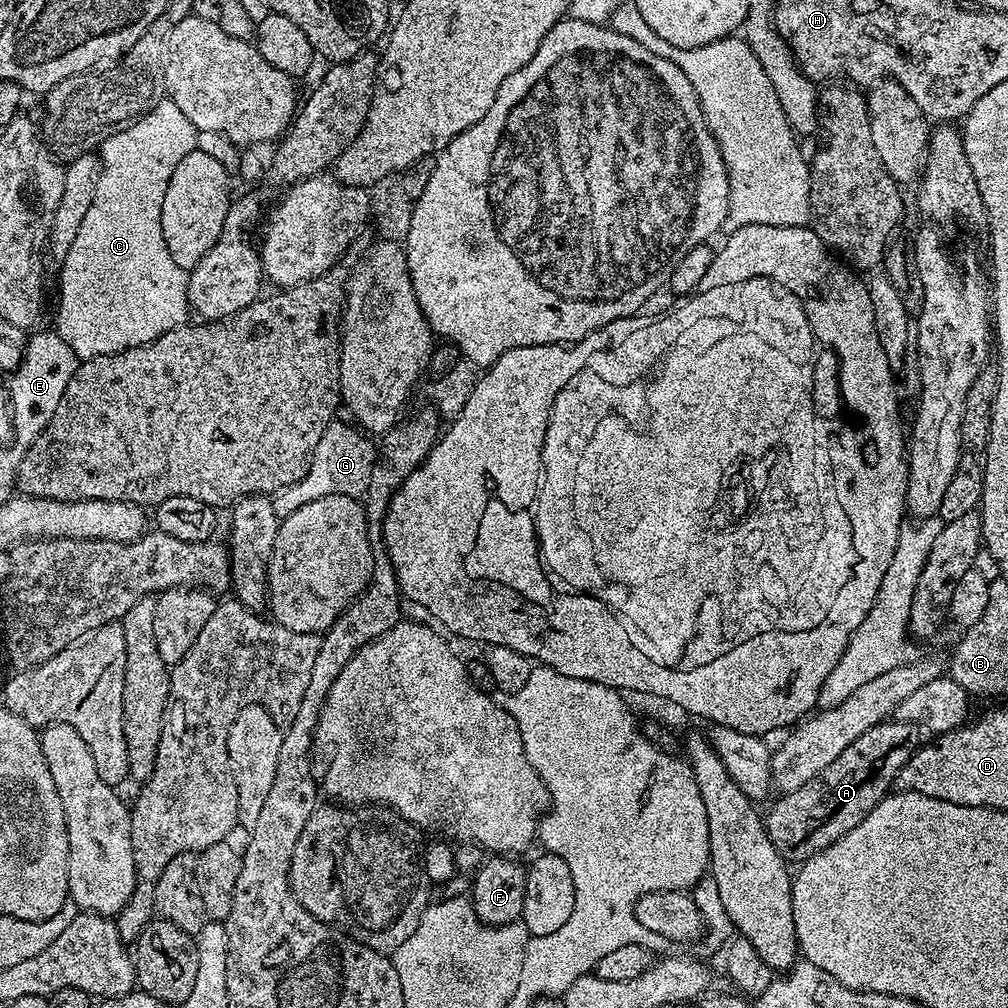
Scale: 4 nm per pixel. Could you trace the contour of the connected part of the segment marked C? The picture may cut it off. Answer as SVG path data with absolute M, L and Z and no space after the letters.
M165 98L138 122L100 145L101 170L96 193L70 250L62 257L60 301L56 304L54 325L56 335L62 337L81 361L149 344L154 338L187 323L190 314L188 276L170 258L170 250L166 250L166 238L162 234L162 198L170 182L171 168L194 151L196 139L198 133L190 118L186 118L172 100Z

